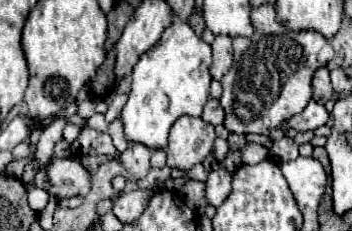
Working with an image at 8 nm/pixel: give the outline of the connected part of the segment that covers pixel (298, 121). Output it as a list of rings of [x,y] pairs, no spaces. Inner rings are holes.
[[[309,100],[309,104],[303,108],[303,112],[293,116],[289,120],[289,124],[297,132],[305,132],[305,130],[315,130],[315,128],[327,124],[327,120],[329,120],[329,112],[325,110],[325,106],[321,102]]]

